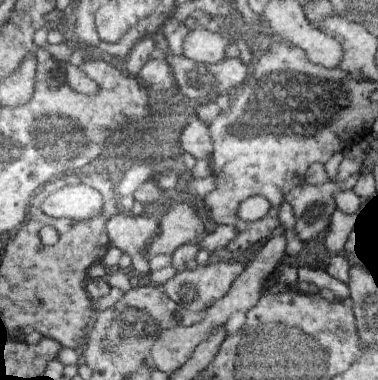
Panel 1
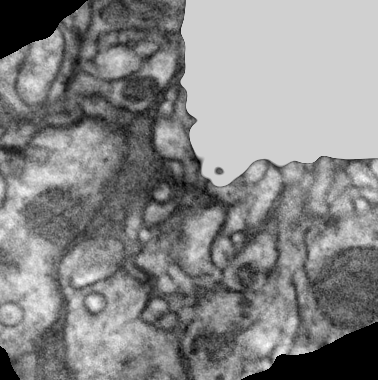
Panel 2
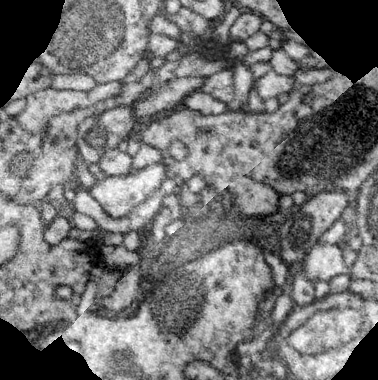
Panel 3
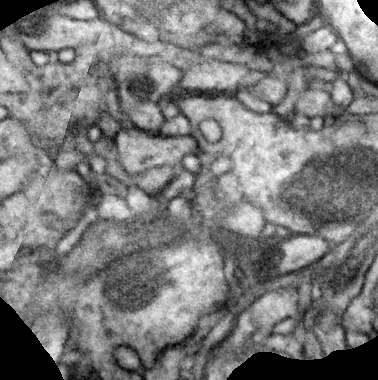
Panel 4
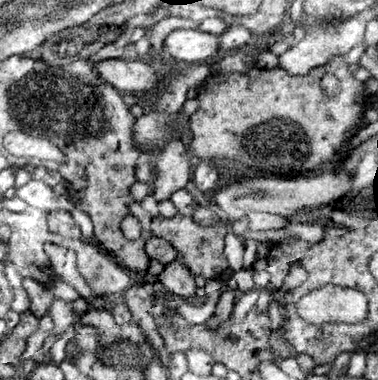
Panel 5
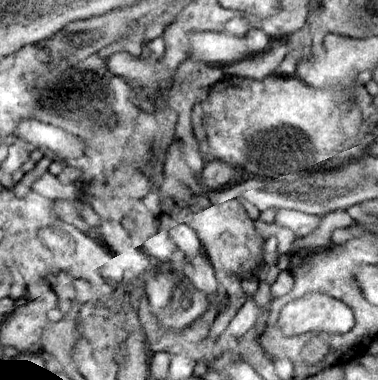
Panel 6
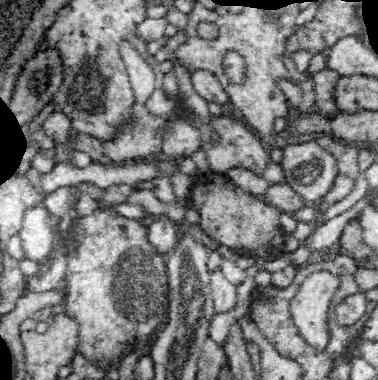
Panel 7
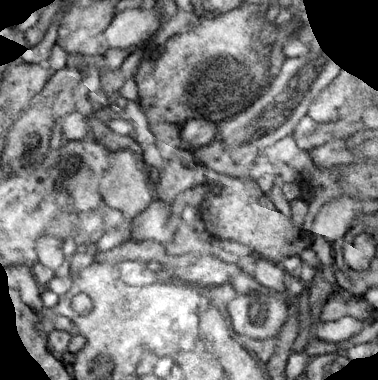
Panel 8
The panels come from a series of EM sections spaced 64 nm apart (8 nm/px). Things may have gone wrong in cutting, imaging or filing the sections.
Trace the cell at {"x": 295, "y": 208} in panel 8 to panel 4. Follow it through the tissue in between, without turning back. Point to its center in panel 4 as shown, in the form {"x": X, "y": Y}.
{"x": 68, "y": 157}

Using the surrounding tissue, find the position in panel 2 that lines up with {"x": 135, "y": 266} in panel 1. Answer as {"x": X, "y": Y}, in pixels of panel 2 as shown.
{"x": 184, "y": 283}

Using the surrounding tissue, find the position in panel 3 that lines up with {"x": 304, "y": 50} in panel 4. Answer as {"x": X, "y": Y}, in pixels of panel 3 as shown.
{"x": 234, "y": 41}

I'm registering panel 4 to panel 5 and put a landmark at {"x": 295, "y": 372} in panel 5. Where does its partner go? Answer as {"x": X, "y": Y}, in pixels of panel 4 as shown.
{"x": 3, "y": 99}

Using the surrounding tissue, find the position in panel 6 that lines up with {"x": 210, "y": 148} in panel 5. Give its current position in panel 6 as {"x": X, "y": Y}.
{"x": 218, "y": 151}

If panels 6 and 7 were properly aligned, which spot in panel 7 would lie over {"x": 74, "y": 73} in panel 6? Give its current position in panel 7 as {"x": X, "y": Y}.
{"x": 69, "y": 82}

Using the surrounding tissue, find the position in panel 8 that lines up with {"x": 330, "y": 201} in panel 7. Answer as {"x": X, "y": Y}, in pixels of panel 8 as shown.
{"x": 293, "y": 309}

